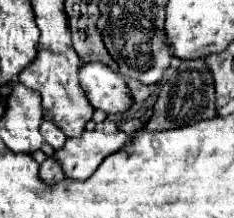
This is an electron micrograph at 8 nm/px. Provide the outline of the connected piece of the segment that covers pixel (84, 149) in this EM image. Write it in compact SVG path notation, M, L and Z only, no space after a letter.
M86 130L82 138L68 138L66 144L56 150L52 158L62 166L66 178L86 180L108 154L120 150L124 144L132 142L132 138L134 134L128 136L124 132L104 134L98 130Z

